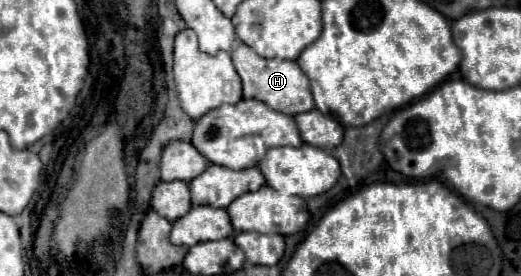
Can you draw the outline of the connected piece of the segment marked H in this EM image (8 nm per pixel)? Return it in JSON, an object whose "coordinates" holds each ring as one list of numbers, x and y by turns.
{"coordinates":[[239,44,231,52,231,58,233,58,237,74,243,80,243,98,261,100,269,108,283,112,287,116,295,116,295,114,313,110,313,94,311,94,309,78,301,72,301,68,295,60,279,60,279,58,267,60,267,58,261,58,257,52,253,52,245,44]]}

